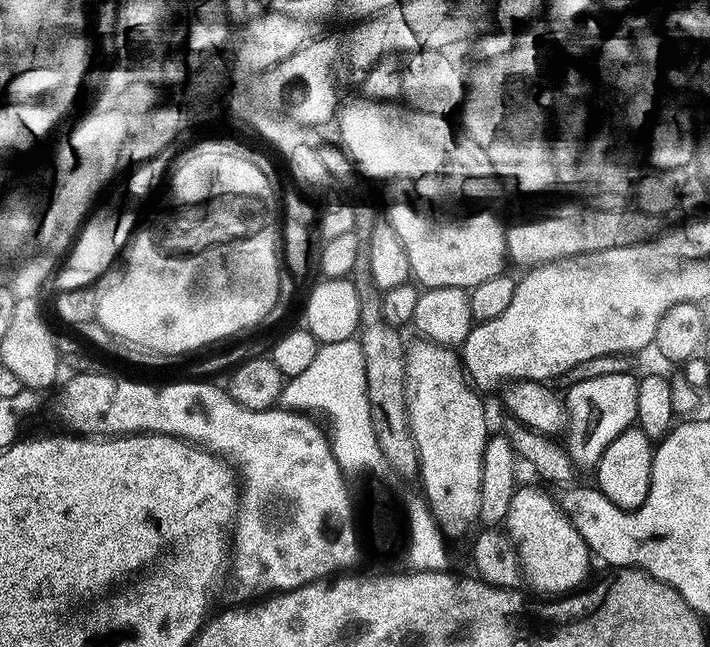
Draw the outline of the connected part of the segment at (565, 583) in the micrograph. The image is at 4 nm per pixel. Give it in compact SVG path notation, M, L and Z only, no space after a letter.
M517 487L514 498L510 498L502 528L516 549L524 584L528 583L536 592L552 592L548 594L568 594L583 585L580 583L588 576L590 553L582 534L578 534L578 530L564 515L555 495L547 496L540 488Z

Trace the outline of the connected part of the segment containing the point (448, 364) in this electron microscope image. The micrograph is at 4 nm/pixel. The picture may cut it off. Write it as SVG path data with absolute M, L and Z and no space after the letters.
M435 342L407 345L403 353L405 410L408 426L417 446L419 460L418 478L424 487L422 496L427 501L428 509L441 531L448 538L464 536L468 527L477 523L480 515L480 491L482 490L482 466L484 451L488 445L490 429L488 416L484 413L484 404L480 401L481 393L470 383L459 355L451 347Z

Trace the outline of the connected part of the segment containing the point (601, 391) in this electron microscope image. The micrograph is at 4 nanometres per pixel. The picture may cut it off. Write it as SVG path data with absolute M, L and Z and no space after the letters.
M632 372L607 374L586 381L569 383L566 393L568 425L566 429L566 449L577 469L595 469L602 458L606 446L618 438L627 428L636 424L636 407L638 406L637 377Z

